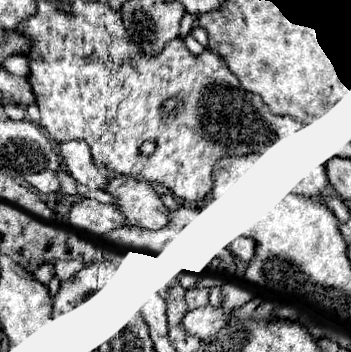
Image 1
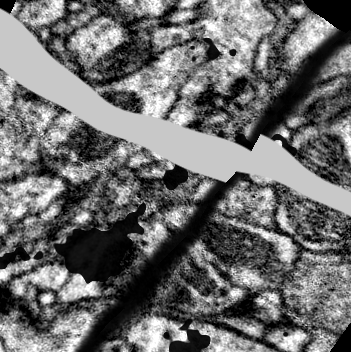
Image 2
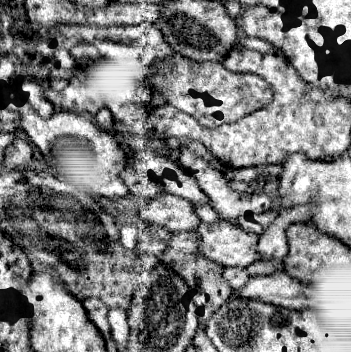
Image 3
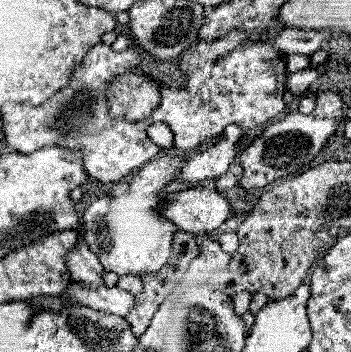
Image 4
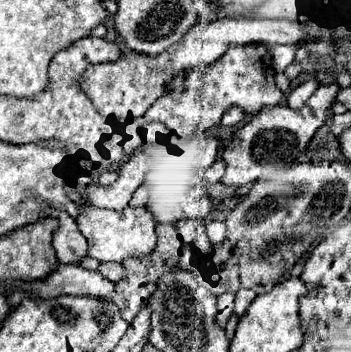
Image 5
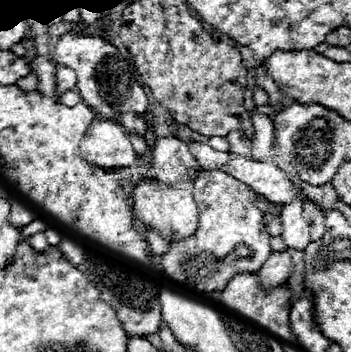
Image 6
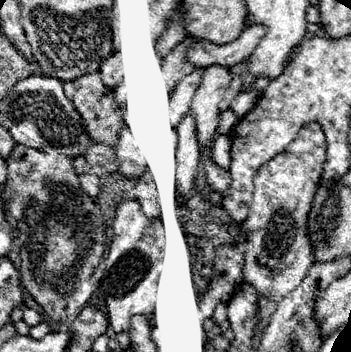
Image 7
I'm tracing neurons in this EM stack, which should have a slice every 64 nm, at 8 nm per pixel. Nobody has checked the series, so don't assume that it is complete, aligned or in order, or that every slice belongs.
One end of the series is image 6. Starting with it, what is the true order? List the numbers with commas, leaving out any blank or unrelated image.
6, 1, 4, 5, 3, 7, 2

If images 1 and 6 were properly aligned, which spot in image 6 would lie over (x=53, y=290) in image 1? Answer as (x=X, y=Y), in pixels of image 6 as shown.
(x=286, y=108)

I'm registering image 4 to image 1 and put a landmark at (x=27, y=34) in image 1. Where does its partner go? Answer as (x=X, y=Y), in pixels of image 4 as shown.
(x=294, y=34)

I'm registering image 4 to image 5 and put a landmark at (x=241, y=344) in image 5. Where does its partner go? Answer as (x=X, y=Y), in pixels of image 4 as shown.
(x=254, y=350)

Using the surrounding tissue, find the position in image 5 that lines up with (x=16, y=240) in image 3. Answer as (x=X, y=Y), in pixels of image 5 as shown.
(x=323, y=235)

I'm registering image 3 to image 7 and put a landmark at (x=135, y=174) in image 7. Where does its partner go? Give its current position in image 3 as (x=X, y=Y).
(x=161, y=205)

